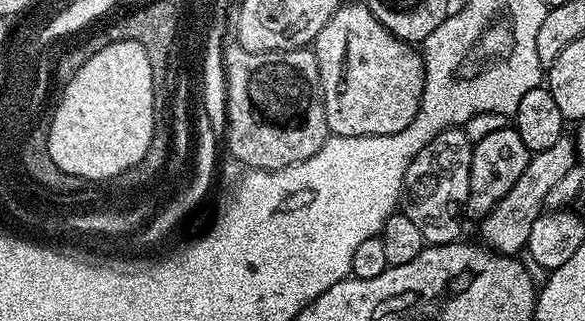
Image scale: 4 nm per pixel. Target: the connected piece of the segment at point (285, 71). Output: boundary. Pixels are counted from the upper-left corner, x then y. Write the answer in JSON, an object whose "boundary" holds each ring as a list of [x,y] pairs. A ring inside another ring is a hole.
{"boundary":[[[230,44],[225,47],[225,72],[226,72],[226,112],[227,126],[224,133],[226,146],[230,149],[230,154],[238,162],[243,162],[243,167],[255,170],[279,170],[288,168],[297,162],[308,160],[308,156],[316,156],[320,148],[326,143],[327,138],[331,137],[328,128],[328,116],[324,116],[324,100],[322,99],[322,85],[320,84],[320,68],[316,64],[316,56],[313,49],[303,48],[301,50],[265,50],[256,52],[246,50],[243,46]]]}

